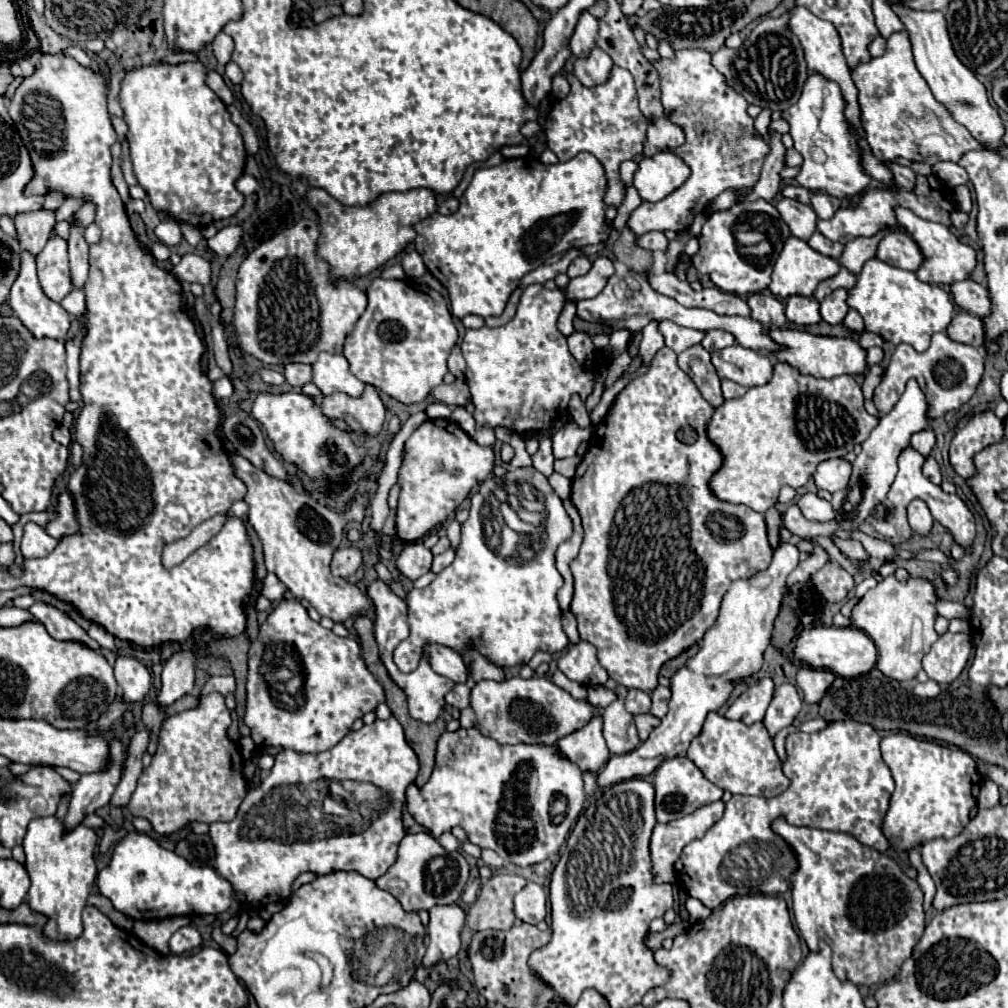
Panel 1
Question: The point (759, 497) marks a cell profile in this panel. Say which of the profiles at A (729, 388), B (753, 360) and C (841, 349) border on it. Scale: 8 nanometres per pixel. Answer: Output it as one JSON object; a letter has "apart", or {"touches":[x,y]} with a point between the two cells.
{"A":{"touches":[736,397]},"B":{"touches":[765,382]},"C":{"touches":[811,374]}}

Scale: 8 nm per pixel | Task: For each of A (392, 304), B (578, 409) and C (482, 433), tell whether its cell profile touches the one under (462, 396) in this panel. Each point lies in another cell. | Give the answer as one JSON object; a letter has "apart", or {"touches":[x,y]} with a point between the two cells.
{"A":{"touches":[435,386]},"B":"apart","C":"apart"}

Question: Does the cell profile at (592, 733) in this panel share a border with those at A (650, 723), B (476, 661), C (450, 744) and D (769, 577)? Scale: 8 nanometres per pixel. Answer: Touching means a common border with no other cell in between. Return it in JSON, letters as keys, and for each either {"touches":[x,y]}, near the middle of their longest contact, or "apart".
{"A":"apart","B":"apart","C":{"touches":[567,759]},"D":{"touches":[604,765]}}

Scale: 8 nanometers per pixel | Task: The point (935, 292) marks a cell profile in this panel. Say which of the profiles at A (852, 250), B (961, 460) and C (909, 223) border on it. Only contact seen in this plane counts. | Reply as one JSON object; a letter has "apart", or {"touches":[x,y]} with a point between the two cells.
{"A":{"touches":[864,263]},"B":"apart","C":{"touches":[927,282]}}

